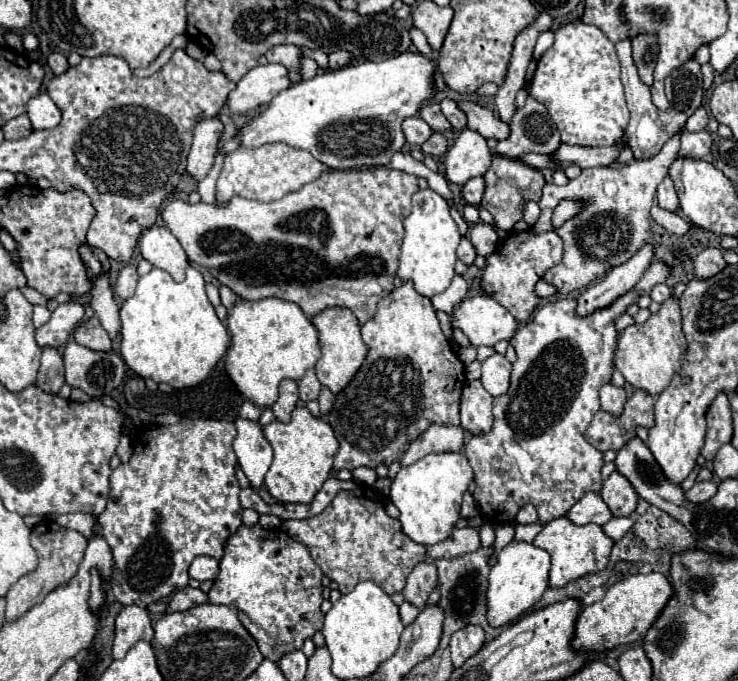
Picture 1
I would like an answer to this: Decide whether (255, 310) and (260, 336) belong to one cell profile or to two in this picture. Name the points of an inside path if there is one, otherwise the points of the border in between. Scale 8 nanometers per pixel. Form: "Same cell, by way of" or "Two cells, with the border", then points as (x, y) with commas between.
Same cell, by way of (263, 319)

